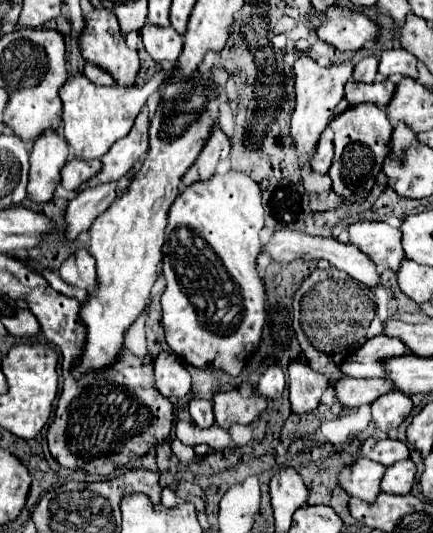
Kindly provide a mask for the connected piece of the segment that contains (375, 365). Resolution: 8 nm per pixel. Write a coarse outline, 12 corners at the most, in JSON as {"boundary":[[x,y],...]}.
{"boundary":[[385,333],[369,339],[341,367],[349,377],[385,377],[383,363],[409,347]]}

